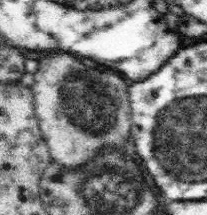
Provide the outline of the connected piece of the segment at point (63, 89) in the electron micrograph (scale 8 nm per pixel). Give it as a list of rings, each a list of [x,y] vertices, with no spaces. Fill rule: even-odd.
[[[48,51],[37,60],[37,73],[30,87],[34,99],[34,113],[38,118],[40,132],[51,153],[51,159],[64,168],[82,169],[92,158],[107,148],[113,140],[117,148],[129,138],[129,99],[115,100],[107,94],[109,88],[115,88],[113,78],[117,74],[89,69],[77,56]]]

